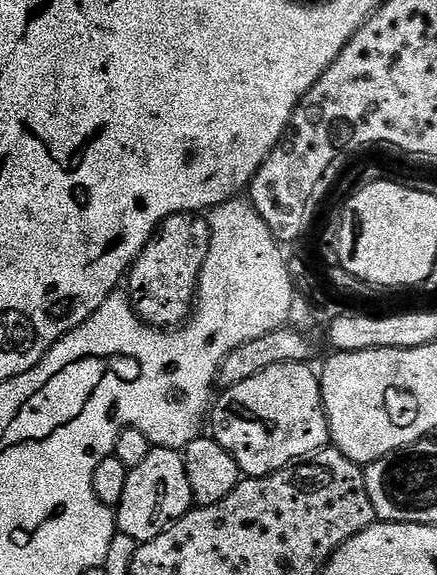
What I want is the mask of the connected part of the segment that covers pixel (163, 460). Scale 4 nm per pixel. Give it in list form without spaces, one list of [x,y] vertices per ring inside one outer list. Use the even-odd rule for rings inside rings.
[[[154,446],[139,462],[130,468],[123,498],[117,503],[115,515],[117,531],[135,538],[139,542],[154,540],[163,534],[179,518],[183,518],[194,507],[191,482],[187,482],[187,466],[184,455],[175,448]]]

